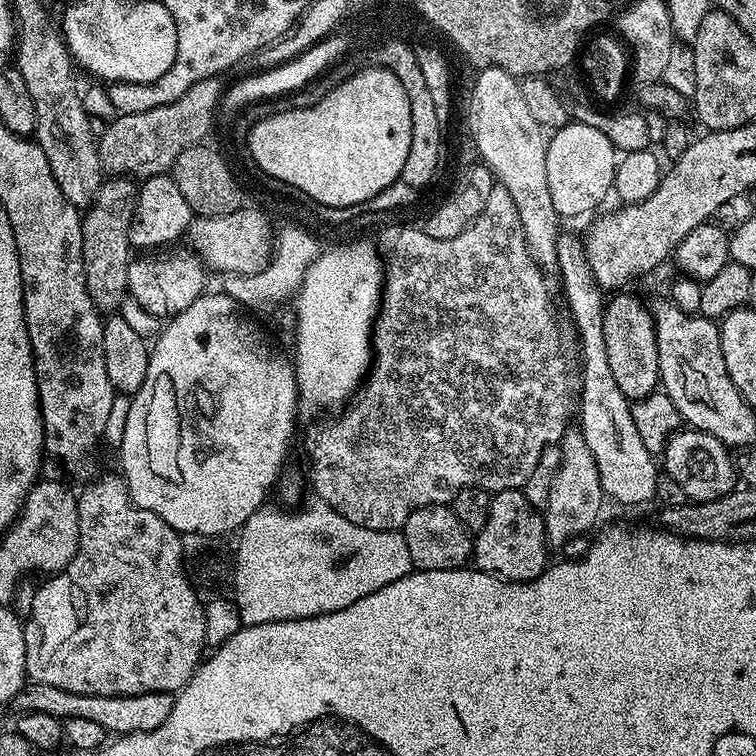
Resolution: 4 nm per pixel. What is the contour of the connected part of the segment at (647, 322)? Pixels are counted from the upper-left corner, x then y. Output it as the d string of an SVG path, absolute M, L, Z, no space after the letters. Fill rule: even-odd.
M617 293L613 295L616 297L607 301L603 316L603 338L614 382L618 382L618 390L622 390L628 401L635 402L657 391L660 384L658 342L651 309L638 297L626 293Z

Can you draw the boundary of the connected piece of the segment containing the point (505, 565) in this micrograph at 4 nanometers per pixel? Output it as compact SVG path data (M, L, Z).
M507 488L504 492L497 492L492 496L490 514L486 518L486 526L474 536L474 564L479 571L496 576L499 580L507 580L514 584L525 584L527 580L536 580L544 569L549 567L548 552L550 545L544 529L544 517L524 497L523 491Z

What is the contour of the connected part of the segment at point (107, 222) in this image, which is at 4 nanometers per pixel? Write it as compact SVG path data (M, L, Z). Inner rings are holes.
M108 178L101 184L94 202L83 213L82 262L86 274L86 290L97 312L116 314L129 299L128 271L134 259L130 226L136 209L138 184L132 178Z

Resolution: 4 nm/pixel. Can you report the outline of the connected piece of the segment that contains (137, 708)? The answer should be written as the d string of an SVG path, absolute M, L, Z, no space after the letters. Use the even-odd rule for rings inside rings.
M39 682L29 683L20 689L14 701L17 713L37 712L38 714L52 714L54 718L66 721L70 717L87 718L102 725L113 737L142 734L150 730L158 730L166 718L170 718L173 693L151 692L134 696L107 696L106 694L74 694L62 690L58 686L46 686Z

